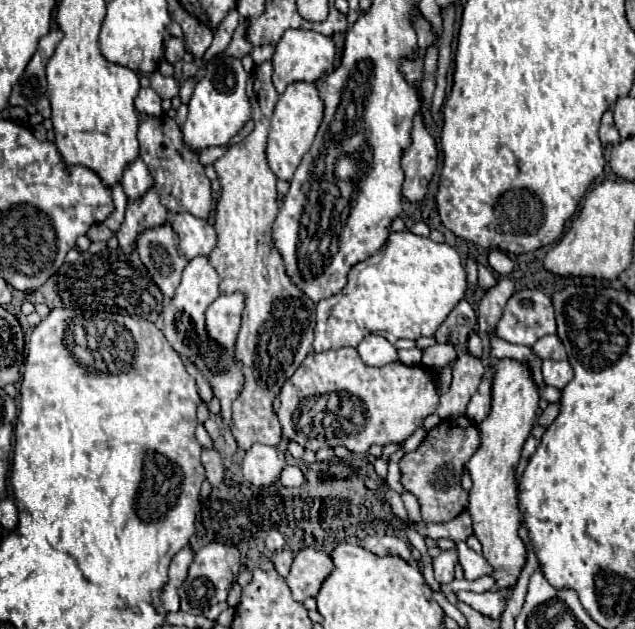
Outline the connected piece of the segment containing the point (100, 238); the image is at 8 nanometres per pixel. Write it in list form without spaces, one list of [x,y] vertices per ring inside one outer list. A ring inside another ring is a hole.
[[[94,224],[94,226],[88,230],[88,238],[90,238],[92,242],[108,242],[112,236],[114,236],[114,234],[112,234],[106,226],[102,226],[102,224]]]

